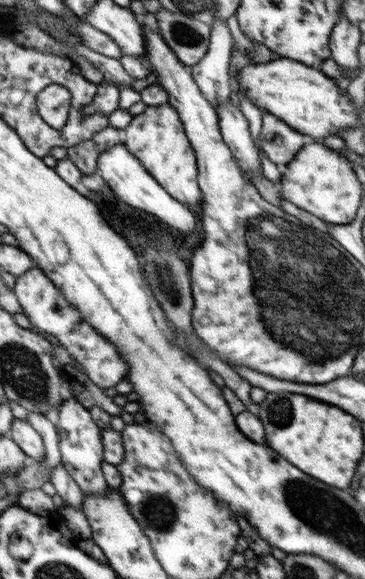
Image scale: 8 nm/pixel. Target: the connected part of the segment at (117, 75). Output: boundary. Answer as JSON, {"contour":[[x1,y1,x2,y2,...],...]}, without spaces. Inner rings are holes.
{"contour":[[78,43,77,53,92,62,97,69,103,74,104,81,115,84,118,88,122,85,130,85,133,89,141,91,146,86,154,85,157,82,157,74,154,71,142,80,135,81,124,69,119,59,108,58,103,54,98,54,86,45]]}

